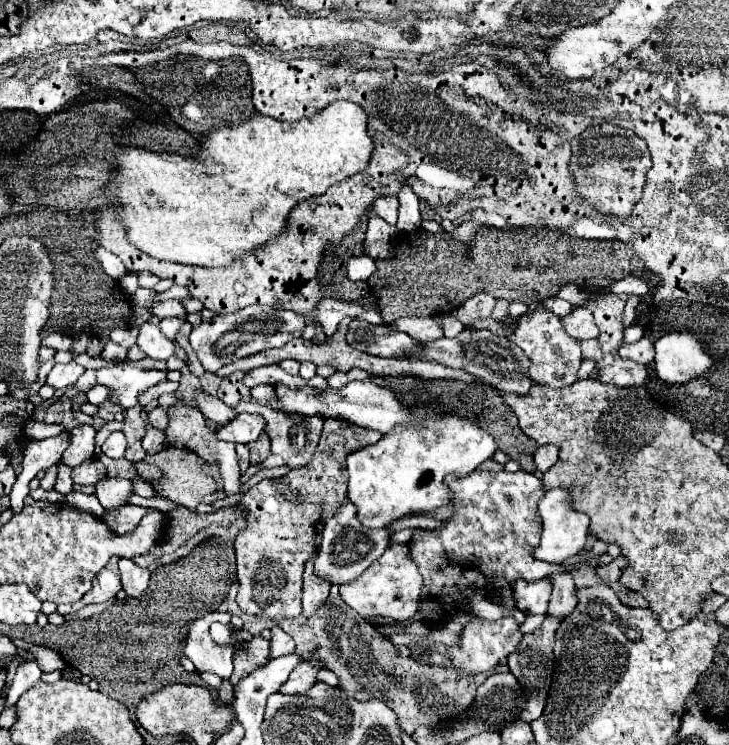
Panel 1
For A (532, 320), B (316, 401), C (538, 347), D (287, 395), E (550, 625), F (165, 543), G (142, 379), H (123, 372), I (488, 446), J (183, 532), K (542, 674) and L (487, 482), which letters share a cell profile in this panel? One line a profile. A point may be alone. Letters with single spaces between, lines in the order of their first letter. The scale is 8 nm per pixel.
A C
B D
E K
F J
G H
I
L

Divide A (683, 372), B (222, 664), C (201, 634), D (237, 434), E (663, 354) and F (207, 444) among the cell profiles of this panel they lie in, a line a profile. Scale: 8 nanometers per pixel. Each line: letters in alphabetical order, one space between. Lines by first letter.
A E
B C
D
F

